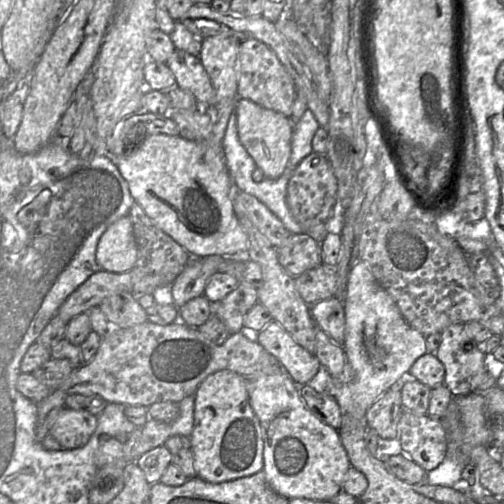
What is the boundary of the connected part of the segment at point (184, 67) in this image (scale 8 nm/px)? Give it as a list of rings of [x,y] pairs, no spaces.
[[[175,49],[166,62],[176,84],[190,92],[200,107],[211,109],[215,104],[215,91],[199,56]]]

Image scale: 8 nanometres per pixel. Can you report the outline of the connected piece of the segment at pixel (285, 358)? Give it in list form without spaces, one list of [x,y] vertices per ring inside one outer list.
[[[276,321],[258,332],[257,342],[273,355],[297,385],[305,385],[318,373],[318,358],[300,346]]]

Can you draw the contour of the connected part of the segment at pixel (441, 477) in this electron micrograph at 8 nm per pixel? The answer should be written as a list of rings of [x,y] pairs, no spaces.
[[[449,440],[446,458],[437,468],[427,472],[425,483],[453,487],[460,483],[468,462],[469,457],[460,450],[458,443]]]

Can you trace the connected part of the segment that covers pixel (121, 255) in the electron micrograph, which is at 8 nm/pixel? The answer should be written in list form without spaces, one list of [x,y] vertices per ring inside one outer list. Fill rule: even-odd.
[[[124,216],[111,224],[99,239],[96,261],[101,270],[124,273],[136,266],[138,248],[131,219]]]

